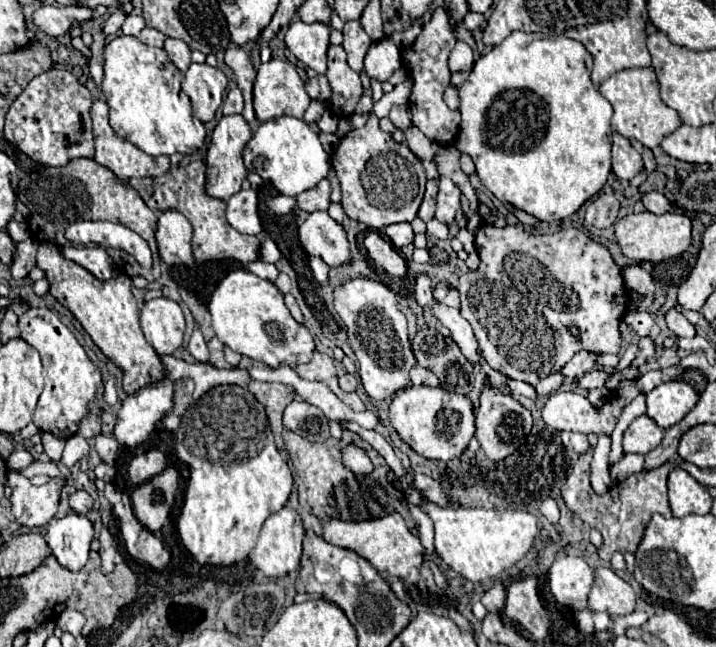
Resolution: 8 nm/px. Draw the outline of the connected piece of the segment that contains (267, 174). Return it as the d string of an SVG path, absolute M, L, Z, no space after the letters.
M283 115L265 121L245 145L243 161L249 173L257 173L265 183L271 183L283 195L299 195L327 177L331 169L329 153L323 149L317 131L313 131L305 121Z

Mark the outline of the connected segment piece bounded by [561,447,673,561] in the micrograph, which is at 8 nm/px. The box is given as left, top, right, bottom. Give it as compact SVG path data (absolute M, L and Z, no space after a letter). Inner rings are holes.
M589 447L589 451L585 451L579 457L579 461L573 467L573 473L567 477L567 483L563 485L561 495L567 503L567 507L581 521L587 521L591 527L601 531L603 545L599 547L599 557L603 561L609 561L615 551L621 551L621 553L631 551L633 553L637 549L637 545L643 537L643 531L645 531L653 513L661 513L663 517L671 517L671 509L669 509L669 501L667 501L667 475L673 469L673 463L667 461L657 469L633 473L631 477L627 477L619 485L611 487L609 493L605 493L605 497L597 497L589 485L587 453L593 453L593 447ZM591 495L595 495L595 497L591 497Z

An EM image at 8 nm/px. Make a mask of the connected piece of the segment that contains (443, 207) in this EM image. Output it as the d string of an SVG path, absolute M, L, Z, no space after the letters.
M441 177L435 217L443 223L451 223L459 209L461 209L461 189L449 177Z

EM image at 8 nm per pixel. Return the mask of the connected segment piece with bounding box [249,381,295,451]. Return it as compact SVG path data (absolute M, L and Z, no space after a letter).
M251 381L249 383L249 391L255 395L255 399L267 411L269 425L271 425L271 431L275 435L277 449L285 451L283 437L281 437L281 431L283 431L281 419L283 419L285 407L295 399L295 391L285 387L285 385L281 385L281 383L263 383L263 381Z

